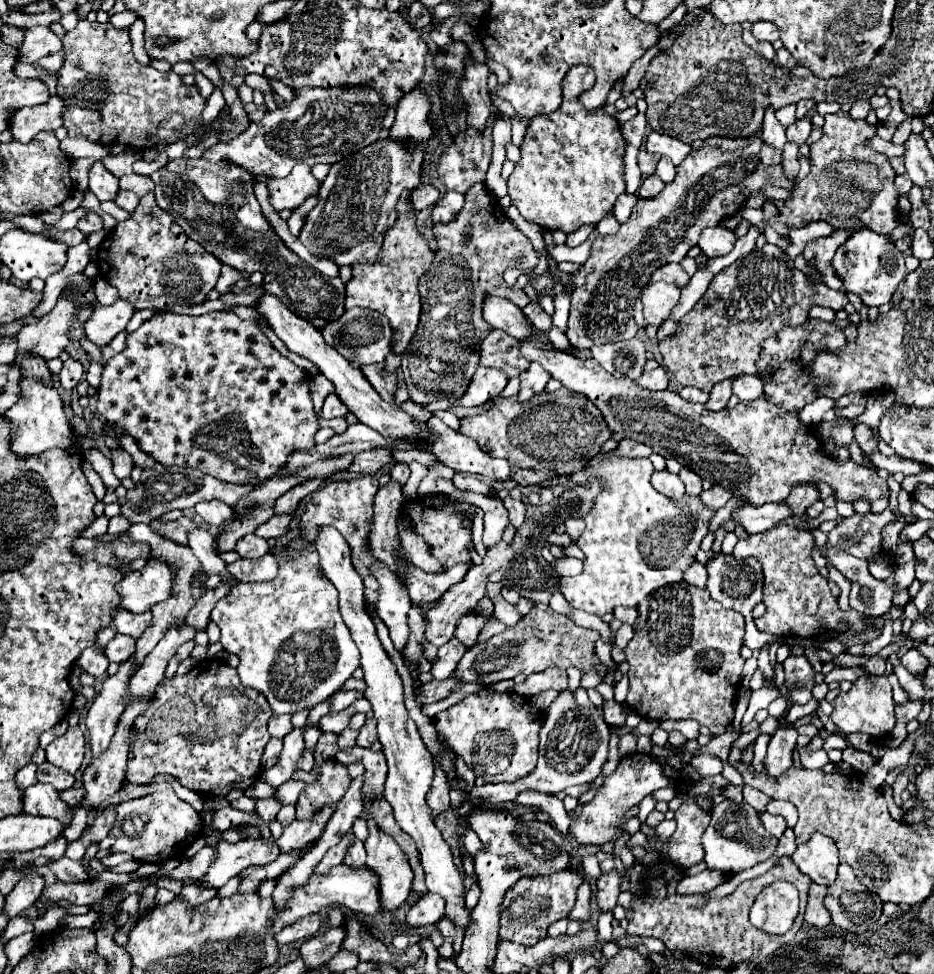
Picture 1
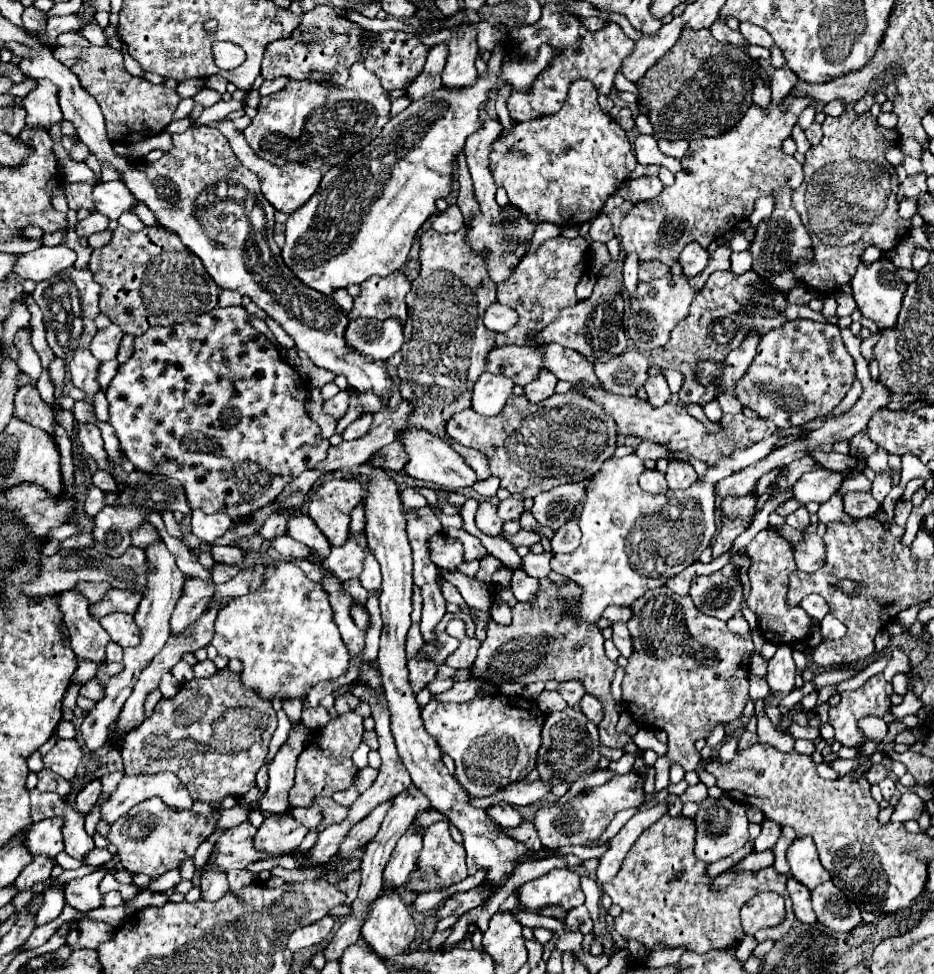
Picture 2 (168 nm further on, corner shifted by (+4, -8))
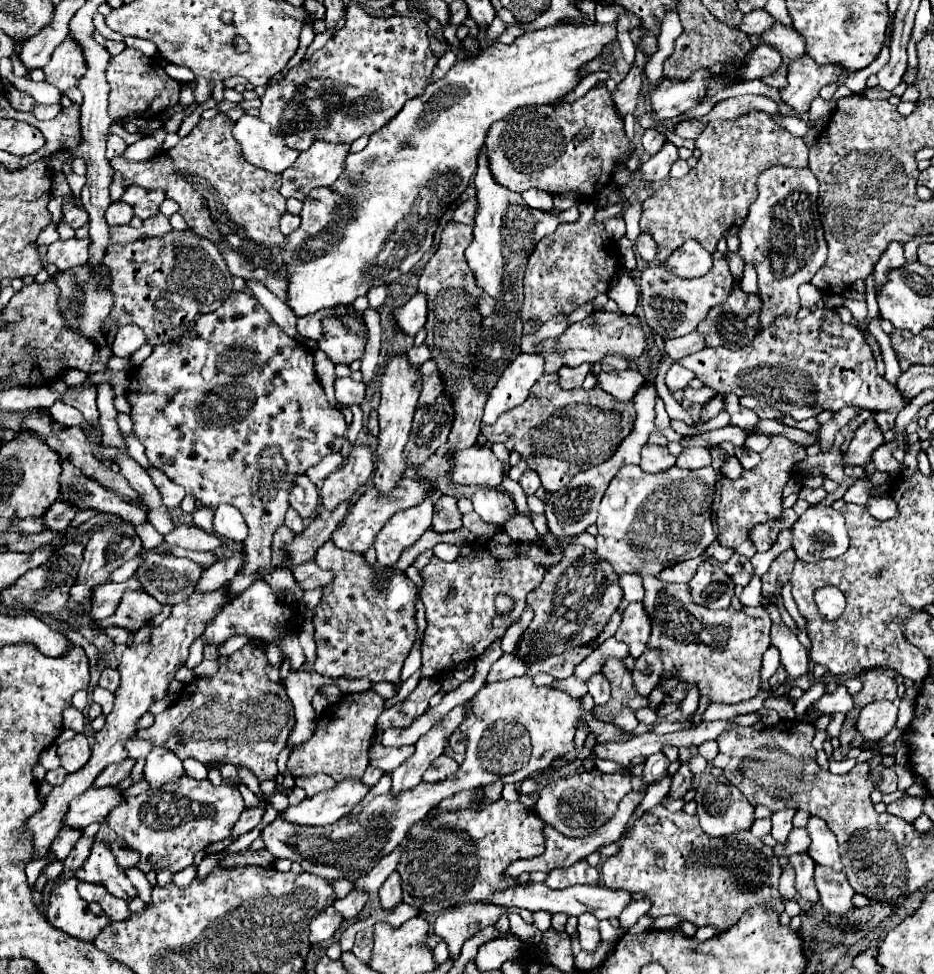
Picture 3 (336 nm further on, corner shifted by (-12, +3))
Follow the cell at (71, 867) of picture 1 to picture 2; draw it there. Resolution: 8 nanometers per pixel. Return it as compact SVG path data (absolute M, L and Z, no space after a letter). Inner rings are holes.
M98 870L84 878L74 878L74 880L66 882L66 886L64 886L66 902L80 912L98 908L102 904L102 894L98 890L98 884L104 878L104 874L106 874L104 870Z

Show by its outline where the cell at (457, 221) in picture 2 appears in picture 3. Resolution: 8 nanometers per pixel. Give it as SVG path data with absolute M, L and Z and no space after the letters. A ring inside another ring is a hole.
M476 197L462 201L456 211L454 211L454 221L464 223L464 225L474 225L474 217L476 217L476 209L478 209L478 201Z

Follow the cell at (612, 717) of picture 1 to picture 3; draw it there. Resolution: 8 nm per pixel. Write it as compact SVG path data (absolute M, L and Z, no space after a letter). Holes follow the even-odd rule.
M594 673L586 683L596 705L604 705L610 699L610 683L602 673Z

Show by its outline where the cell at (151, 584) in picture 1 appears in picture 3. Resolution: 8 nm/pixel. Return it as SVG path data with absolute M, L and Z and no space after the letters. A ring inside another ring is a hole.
M130 577L128 581L124 583L104 583L104 585L98 585L94 591L92 591L92 611L88 613L90 619L104 619L104 617L110 617L116 607L118 607L118 601L122 597L122 593L126 589L132 589L132 591L140 591L142 585L136 577Z

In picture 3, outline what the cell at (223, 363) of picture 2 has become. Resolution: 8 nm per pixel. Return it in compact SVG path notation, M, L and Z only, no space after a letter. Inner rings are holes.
M234 291L230 293L230 297L220 305L220 309L216 309L214 313L206 313L206 315L198 315L194 329L182 339L176 341L176 345L158 345L152 355L142 363L142 367L138 367L136 371L130 373L130 389L128 389L128 403L132 407L132 421L134 421L134 435L138 435L140 443L146 447L146 457L150 461L152 467L162 469L170 481L174 481L176 485L182 485L186 489L186 493L194 495L202 505L206 507L216 507L216 505L234 505L240 509L240 513L244 515L250 535L244 541L244 553L246 553L246 563L244 569L232 579L232 591L240 593L244 589L248 589L254 581L252 577L256 577L256 573L260 569L264 569L264 573L272 571L272 563L270 563L270 543L272 543L272 535L274 531L284 523L284 515L288 509L288 493L292 487L292 481L298 473L306 473L308 467L320 463L326 455L330 453L338 453L346 441L346 421L344 415L330 407L326 401L326 395L316 379L314 373L314 359L312 359L312 351L306 349L304 345L298 345L294 339L290 339L268 315L268 311L256 301L254 295L244 293L244 291Z

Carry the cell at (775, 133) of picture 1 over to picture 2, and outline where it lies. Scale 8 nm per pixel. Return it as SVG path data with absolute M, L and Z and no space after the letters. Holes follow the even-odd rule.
M755 72L752 74L752 78L754 78L753 102L765 109L770 103L771 90L760 80L760 77Z

